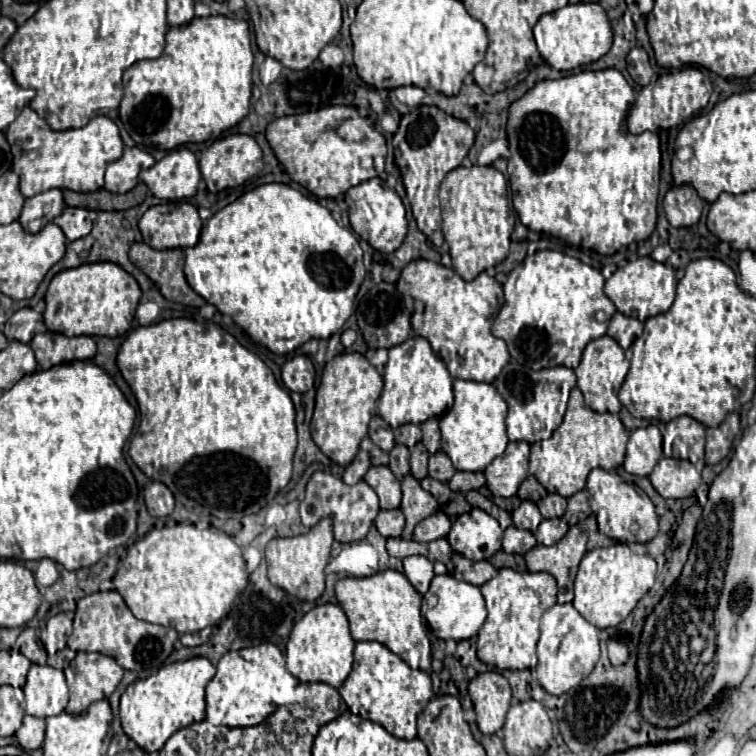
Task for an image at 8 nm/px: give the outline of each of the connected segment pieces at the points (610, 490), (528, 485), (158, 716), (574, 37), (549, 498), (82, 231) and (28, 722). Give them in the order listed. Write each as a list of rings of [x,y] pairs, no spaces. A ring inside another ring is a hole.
[[[592,469],[588,475],[586,489],[590,493],[591,509],[595,515],[600,531],[620,543],[646,543],[656,537],[658,533],[658,515],[654,511],[654,503],[648,495],[634,485],[626,483],[616,471],[606,469]],[[632,523],[638,525],[638,531],[632,533]]]
[[[532,475],[518,489],[518,497],[526,499],[526,501],[532,501],[532,503],[538,503],[544,495],[546,495],[546,489]]]
[[[194,657],[164,665],[154,675],[134,681],[132,685],[128,685],[120,699],[120,721],[124,733],[134,739],[144,751],[160,751],[170,735],[174,735],[178,729],[198,723],[206,717],[204,689],[214,673],[216,667],[208,659]]]
[[[598,3],[566,5],[558,11],[542,15],[534,27],[534,37],[538,51],[546,63],[560,71],[570,71],[580,65],[598,61],[612,47],[612,27],[604,7]]]
[[[546,495],[540,503],[538,503],[538,509],[542,513],[544,519],[554,519],[554,517],[562,517],[564,511],[566,511],[566,499],[562,495]]]
[[[66,207],[62,215],[54,219],[54,223],[64,231],[68,241],[76,241],[86,237],[92,231],[92,221],[88,217],[88,209],[82,207]]]
[[[26,715],[22,727],[16,731],[16,739],[22,745],[22,749],[26,749],[26,751],[40,749],[44,743],[44,731],[46,731],[44,719],[36,719],[32,715]]]

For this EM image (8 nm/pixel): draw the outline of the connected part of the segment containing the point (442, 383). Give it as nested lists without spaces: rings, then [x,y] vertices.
[[[410,337],[408,341],[390,349],[390,359],[384,367],[384,391],[378,399],[378,413],[394,429],[404,423],[424,423],[430,417],[440,417],[454,403],[452,377],[444,359],[432,351],[424,337]]]

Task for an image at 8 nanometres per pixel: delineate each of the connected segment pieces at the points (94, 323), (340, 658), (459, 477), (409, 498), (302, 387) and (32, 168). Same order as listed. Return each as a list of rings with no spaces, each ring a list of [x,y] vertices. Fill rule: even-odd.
[[[86,263],[54,275],[46,291],[44,323],[48,331],[62,333],[66,337],[122,337],[132,327],[140,295],[142,291],[136,279],[130,273],[126,273],[120,265]]]
[[[334,603],[316,605],[292,627],[292,633],[286,645],[286,663],[290,673],[298,677],[302,683],[322,681],[332,687],[340,687],[348,677],[348,673],[352,671],[354,645],[356,641],[350,635],[348,619],[342,607]]]
[[[456,471],[456,475],[448,481],[448,487],[452,491],[458,491],[458,493],[468,493],[472,489],[480,489],[482,485],[486,483],[486,477],[484,473],[466,473],[466,471]]]
[[[406,475],[402,479],[402,493],[404,493],[404,497],[402,497],[400,509],[402,509],[404,517],[406,517],[406,527],[404,527],[402,537],[412,539],[414,527],[422,519],[426,519],[428,515],[438,511],[438,501],[428,491],[424,491],[420,487],[420,481],[414,479],[412,475]]]
[[[296,355],[282,367],[282,381],[290,391],[304,393],[314,387],[314,365],[308,355]]]
[[[24,107],[24,111],[14,119],[6,131],[6,139],[12,147],[14,171],[20,177],[20,191],[24,197],[34,197],[54,187],[80,193],[102,189],[106,165],[120,159],[124,149],[116,123],[106,115],[94,117],[80,129],[54,131],[30,107]]]

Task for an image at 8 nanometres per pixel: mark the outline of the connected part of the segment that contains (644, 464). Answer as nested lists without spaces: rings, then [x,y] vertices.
[[[656,425],[632,431],[624,469],[632,475],[650,475],[658,459],[663,456],[662,444],[662,433]]]

